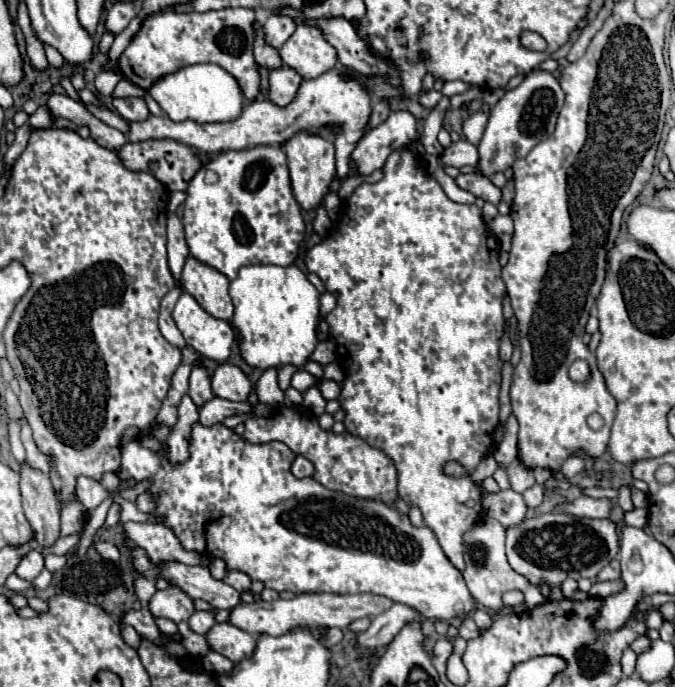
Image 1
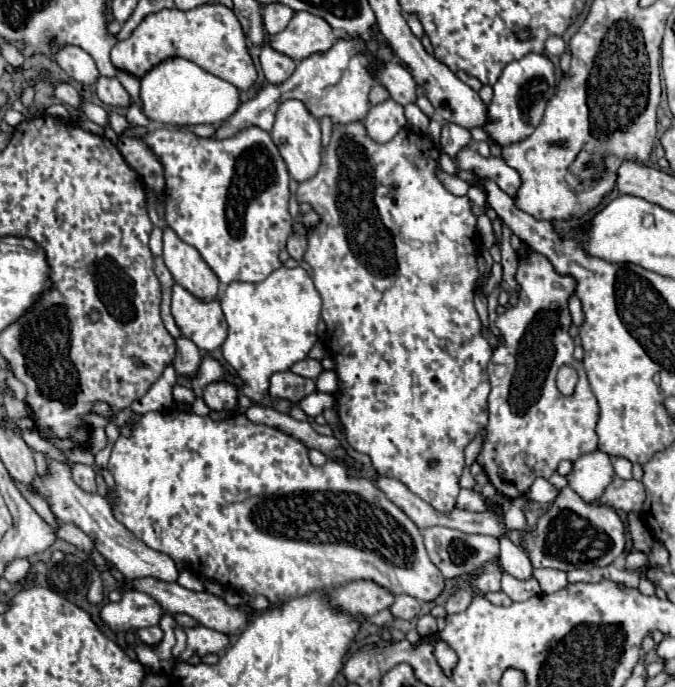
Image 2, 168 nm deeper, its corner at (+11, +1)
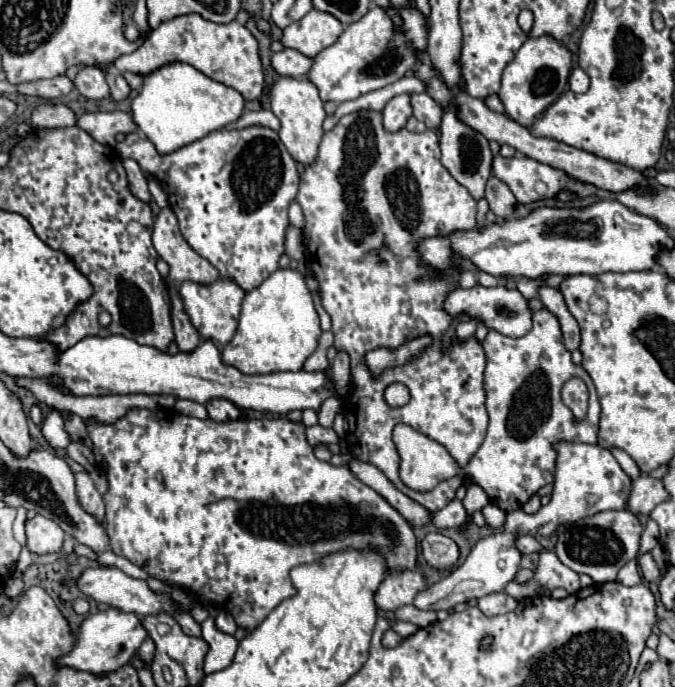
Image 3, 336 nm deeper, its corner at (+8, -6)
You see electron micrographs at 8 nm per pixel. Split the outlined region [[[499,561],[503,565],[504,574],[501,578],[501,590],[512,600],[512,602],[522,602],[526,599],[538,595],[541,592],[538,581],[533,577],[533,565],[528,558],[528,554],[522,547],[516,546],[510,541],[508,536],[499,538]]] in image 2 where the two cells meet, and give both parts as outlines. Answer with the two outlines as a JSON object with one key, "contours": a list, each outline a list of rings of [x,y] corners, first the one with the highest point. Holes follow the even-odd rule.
{"contours":[[[[508,536],[499,538],[499,561],[504,572],[518,579],[530,579],[533,576],[533,565],[522,547],[516,546]]],[[[504,573],[501,578],[501,590],[512,600],[512,602],[522,602],[526,599],[538,595],[541,592],[540,585],[535,577],[530,579],[518,579]]]]}

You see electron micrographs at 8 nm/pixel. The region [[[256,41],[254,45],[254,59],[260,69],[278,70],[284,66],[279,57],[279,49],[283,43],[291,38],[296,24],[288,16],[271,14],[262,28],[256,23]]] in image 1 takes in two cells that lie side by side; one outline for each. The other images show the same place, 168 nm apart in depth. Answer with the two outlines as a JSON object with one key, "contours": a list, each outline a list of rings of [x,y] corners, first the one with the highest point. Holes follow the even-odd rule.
{"contours":[[[[273,13],[261,29],[266,44],[272,48],[276,48],[278,51],[283,46],[283,43],[288,38],[291,38],[291,35],[295,32],[296,24],[288,16],[280,16]]],[[[256,23],[254,27],[256,31],[256,41],[254,45],[254,59],[256,65],[258,65],[260,69],[266,69],[267,71],[282,68],[284,64],[281,61],[281,57],[279,57],[279,51],[266,44],[262,29],[258,23]]]]}

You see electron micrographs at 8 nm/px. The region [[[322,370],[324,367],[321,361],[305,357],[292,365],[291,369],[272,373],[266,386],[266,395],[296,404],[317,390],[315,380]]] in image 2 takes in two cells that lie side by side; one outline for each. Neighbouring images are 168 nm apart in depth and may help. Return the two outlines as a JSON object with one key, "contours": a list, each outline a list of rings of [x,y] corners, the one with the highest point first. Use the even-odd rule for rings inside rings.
{"contours":[[[[305,357],[305,359],[296,362],[291,367],[292,373],[296,373],[296,375],[300,375],[301,377],[309,377],[314,380],[319,377],[322,370],[324,370],[324,367],[322,366],[321,361],[311,359],[310,357]]],[[[291,369],[272,373],[266,386],[269,398],[287,399],[291,403],[298,403],[303,397],[317,390],[316,381],[309,377],[301,377],[292,373]]]]}

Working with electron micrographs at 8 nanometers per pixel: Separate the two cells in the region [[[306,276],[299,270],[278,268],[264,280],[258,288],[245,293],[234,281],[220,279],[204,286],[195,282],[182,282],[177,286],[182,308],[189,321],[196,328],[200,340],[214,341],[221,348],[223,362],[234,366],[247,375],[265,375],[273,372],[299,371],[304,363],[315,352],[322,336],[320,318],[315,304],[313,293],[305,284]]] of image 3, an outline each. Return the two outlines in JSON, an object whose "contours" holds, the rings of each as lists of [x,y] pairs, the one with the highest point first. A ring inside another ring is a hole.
{"contours":[[[[278,268],[241,301],[235,335],[221,348],[223,362],[247,375],[299,371],[315,352],[322,336],[313,293],[299,270]]],[[[220,279],[204,286],[195,282],[182,282],[177,286],[182,308],[189,321],[196,328],[200,340],[214,341],[215,345],[222,348],[229,343],[238,325],[240,306],[245,291],[241,290],[234,281]]]]}

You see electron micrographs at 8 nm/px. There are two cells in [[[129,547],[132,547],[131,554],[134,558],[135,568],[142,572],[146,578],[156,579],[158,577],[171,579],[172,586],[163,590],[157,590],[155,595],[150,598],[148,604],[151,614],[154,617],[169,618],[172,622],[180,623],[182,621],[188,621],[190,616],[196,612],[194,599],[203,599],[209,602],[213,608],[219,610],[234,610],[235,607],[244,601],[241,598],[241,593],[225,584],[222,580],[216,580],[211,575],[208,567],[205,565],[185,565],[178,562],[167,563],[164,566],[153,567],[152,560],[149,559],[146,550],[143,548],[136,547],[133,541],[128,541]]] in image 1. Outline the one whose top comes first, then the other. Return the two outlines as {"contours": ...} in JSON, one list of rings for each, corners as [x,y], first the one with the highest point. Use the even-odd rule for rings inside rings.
{"contours":[[[[130,540],[128,541],[128,545],[129,547],[132,547],[131,554],[134,558],[135,568],[137,568],[139,572],[142,572],[147,579],[156,579],[158,577],[171,579],[172,585],[182,588],[182,590],[184,590],[186,594],[189,594],[191,598],[202,598],[203,600],[206,600],[206,602],[209,602],[213,608],[219,610],[231,611],[244,602],[240,592],[229,586],[229,584],[225,584],[222,580],[216,580],[215,577],[211,575],[209,568],[205,567],[205,565],[185,565],[178,562],[171,562],[164,566],[153,567],[152,560],[149,559],[146,550],[136,547],[134,542]]],[[[172,585],[170,588],[157,590],[150,599],[148,608],[154,617],[169,618],[175,623],[188,621],[196,612],[194,599],[179,586]]]]}

